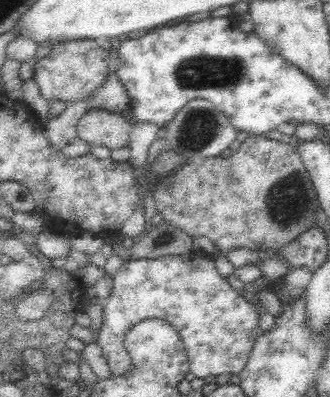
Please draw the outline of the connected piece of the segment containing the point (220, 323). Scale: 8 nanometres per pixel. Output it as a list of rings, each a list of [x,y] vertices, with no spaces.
[[[193,251],[184,255],[162,257],[162,259],[136,259],[124,262],[113,278],[112,293],[103,300],[101,327],[96,334],[96,343],[102,349],[114,376],[124,376],[131,372],[133,361],[125,346],[125,333],[140,321],[158,318],[166,320],[176,328],[185,345],[189,361],[189,372],[200,379],[218,375],[240,375],[248,363],[256,338],[261,330],[258,327],[258,313],[240,294],[232,288],[221,273],[214,267],[212,257],[200,257]]]

